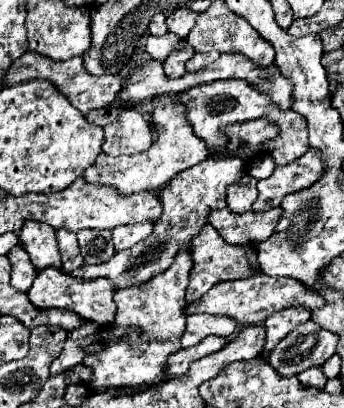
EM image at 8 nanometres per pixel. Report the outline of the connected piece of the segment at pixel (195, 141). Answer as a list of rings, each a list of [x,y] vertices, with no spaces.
[[[161,94],[153,98],[153,120],[155,120],[155,142],[151,144],[149,150],[141,154],[131,154],[131,156],[107,156],[99,154],[97,162],[85,170],[85,178],[91,184],[107,184],[117,188],[123,196],[143,192],[143,190],[159,190],[165,184],[173,180],[179,172],[185,168],[191,168],[193,164],[199,164],[201,160],[209,158],[207,144],[195,136],[193,126],[189,120],[185,120],[185,104],[179,100],[179,94]]]

